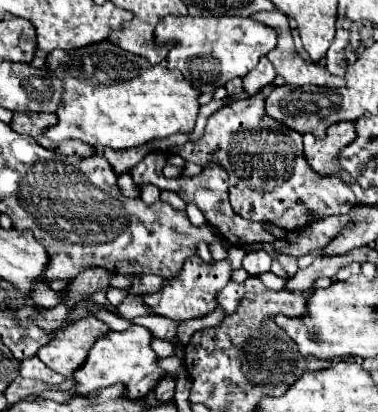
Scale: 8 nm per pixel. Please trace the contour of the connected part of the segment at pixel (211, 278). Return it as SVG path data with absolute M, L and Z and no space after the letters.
M230 247L228 257L224 261L214 261L214 263L204 263L198 255L192 255L190 259L186 259L184 267L174 277L168 279L168 283L160 291L146 293L146 295L142 295L142 299L158 315L174 319L174 321L188 321L188 319L208 315L216 309L216 303L214 303L216 291L220 291L220 287L224 287L224 283L230 281L234 269L242 267L244 255L246 255L246 251L242 247Z

